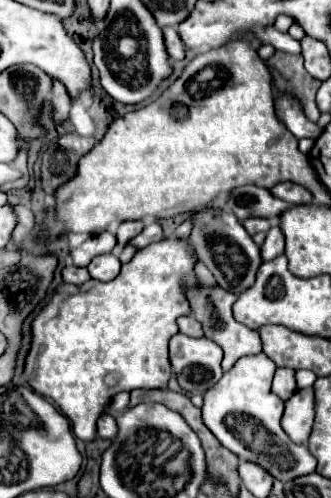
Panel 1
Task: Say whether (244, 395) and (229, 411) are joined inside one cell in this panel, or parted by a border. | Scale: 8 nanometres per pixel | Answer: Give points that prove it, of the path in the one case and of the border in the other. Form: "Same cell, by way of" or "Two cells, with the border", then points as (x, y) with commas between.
Same cell, by way of (238, 405)

